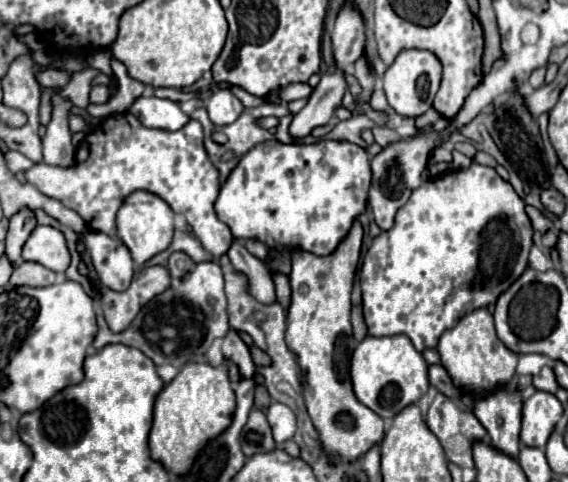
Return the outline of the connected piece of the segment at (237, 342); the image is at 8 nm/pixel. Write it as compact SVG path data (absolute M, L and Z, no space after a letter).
M229 329L229 333L223 339L223 355L237 363L241 369L241 377L251 377L255 373L255 365L249 353L249 347L243 343L243 339L239 337L237 329Z

